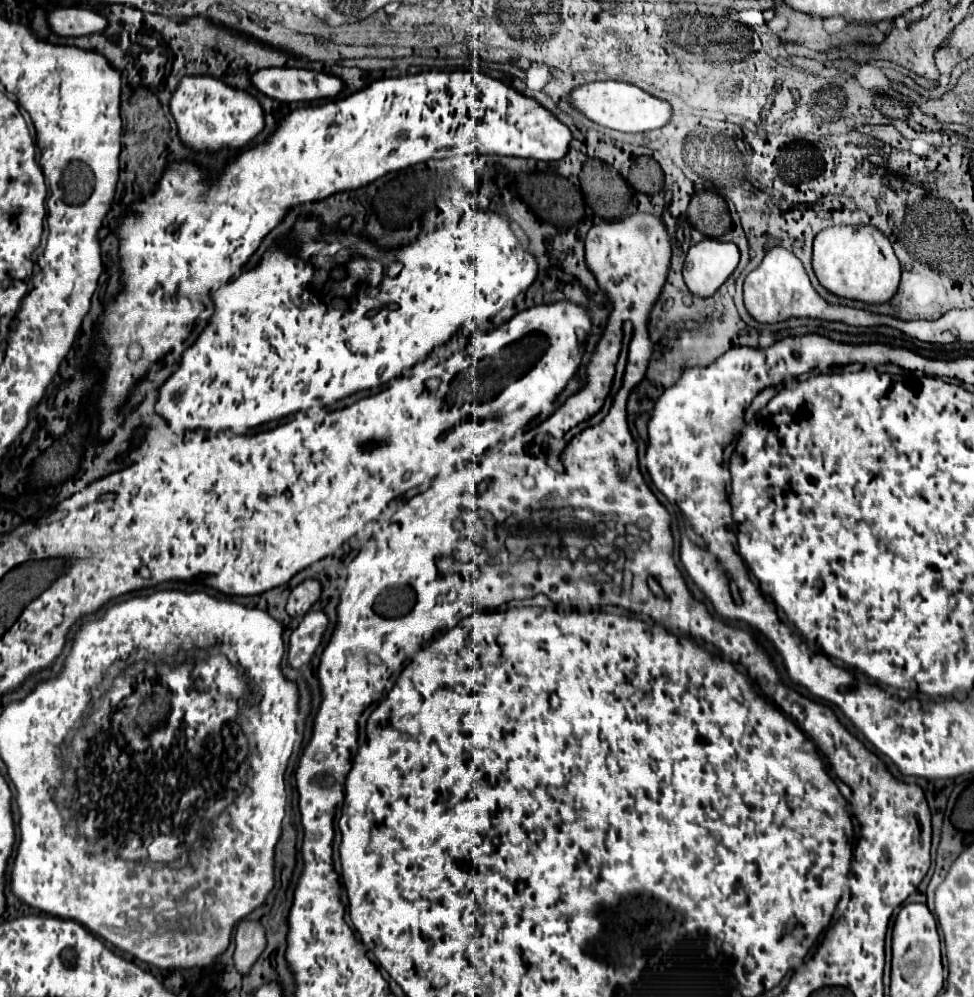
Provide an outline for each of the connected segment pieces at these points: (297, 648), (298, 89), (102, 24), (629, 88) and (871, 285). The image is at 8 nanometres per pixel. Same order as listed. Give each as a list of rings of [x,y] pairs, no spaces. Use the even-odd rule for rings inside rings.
[[[308,612],[300,626],[290,636],[290,648],[288,648],[288,664],[292,668],[300,668],[302,664],[308,664],[316,652],[316,648],[322,644],[322,636],[328,628],[328,616],[324,612]]]
[[[264,68],[252,76],[252,84],[278,102],[314,102],[336,98],[344,90],[338,76],[302,68]]]
[[[58,8],[48,16],[48,24],[60,36],[86,36],[108,28],[104,16],[84,8]]]
[[[592,82],[576,88],[570,94],[570,102],[584,112],[592,122],[618,130],[618,132],[648,132],[664,128],[672,120],[670,102],[656,98],[634,84],[626,82]]]
[[[830,226],[814,238],[814,272],[832,294],[870,304],[890,300],[900,282],[900,262],[890,240],[876,226]]]

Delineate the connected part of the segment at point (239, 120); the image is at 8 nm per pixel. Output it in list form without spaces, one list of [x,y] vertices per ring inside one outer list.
[[[184,76],[168,106],[178,126],[180,142],[192,152],[216,154],[222,148],[240,150],[250,144],[266,126],[264,108],[252,94],[228,86],[212,76]]]

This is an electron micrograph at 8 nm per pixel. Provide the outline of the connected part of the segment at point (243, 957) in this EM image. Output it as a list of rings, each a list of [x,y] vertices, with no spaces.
[[[244,920],[238,924],[234,962],[240,974],[246,974],[250,970],[252,962],[256,962],[256,958],[262,954],[264,946],[266,946],[266,938],[264,938],[264,928],[260,922]]]

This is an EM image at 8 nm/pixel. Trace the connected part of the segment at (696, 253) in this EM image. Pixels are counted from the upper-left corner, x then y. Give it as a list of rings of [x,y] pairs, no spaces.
[[[704,238],[690,246],[684,262],[684,282],[696,296],[712,296],[736,270],[740,260],[734,242]]]

